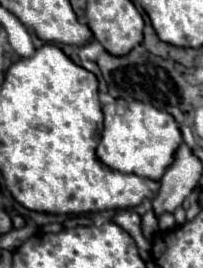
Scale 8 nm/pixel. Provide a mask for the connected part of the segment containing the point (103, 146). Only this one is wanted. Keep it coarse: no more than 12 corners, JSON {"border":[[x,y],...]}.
{"border":[[146,102],[102,106],[98,158],[160,180],[182,142],[176,120]]}

